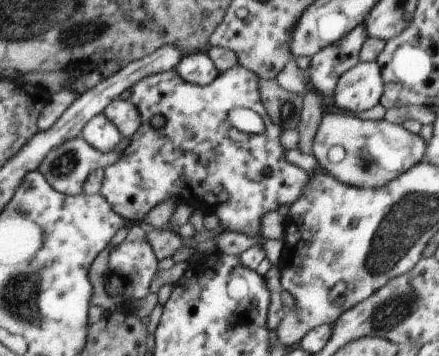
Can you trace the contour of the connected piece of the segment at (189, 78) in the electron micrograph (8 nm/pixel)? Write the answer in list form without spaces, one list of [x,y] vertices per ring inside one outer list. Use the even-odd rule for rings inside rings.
[[[207,49],[186,53],[175,69],[182,80],[197,85],[207,85],[214,82],[220,73],[208,56]]]

